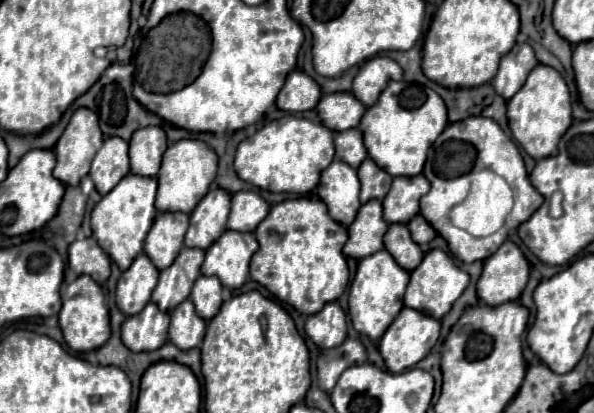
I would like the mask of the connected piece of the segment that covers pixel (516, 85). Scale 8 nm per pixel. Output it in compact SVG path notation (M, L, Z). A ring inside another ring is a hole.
M527 42L515 44L511 48L511 52L501 58L499 72L491 80L491 86L495 88L497 94L501 94L505 100L509 100L513 94L517 94L521 90L521 86L527 80L527 74L537 64L539 62L535 58L535 52L533 52L533 48Z

